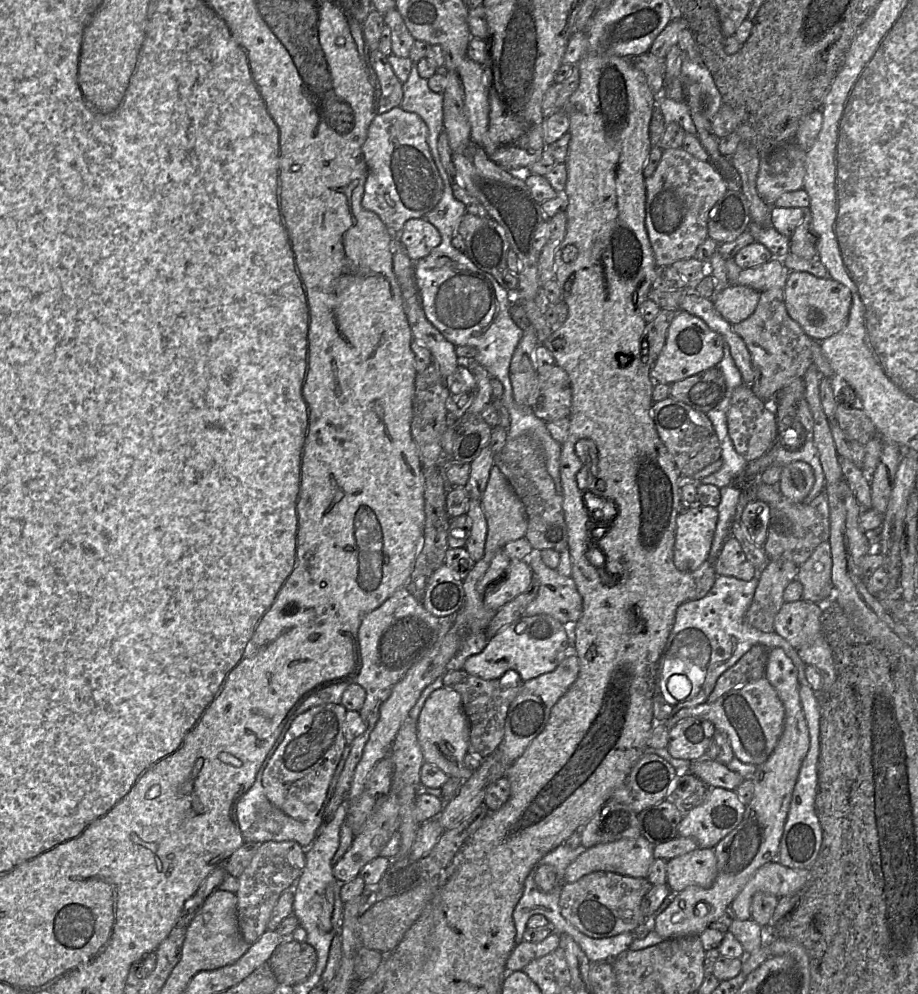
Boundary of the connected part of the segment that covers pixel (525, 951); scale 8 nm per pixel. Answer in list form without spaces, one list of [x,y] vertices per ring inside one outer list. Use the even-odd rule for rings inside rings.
[[[551,933],[537,943],[521,941],[512,950],[507,962],[508,972],[522,971],[532,960],[543,957],[559,948],[559,934]]]

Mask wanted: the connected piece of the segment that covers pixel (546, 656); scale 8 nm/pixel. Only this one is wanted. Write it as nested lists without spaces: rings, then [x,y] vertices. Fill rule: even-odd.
[[[523,614],[490,638],[479,654],[470,656],[462,670],[484,680],[500,680],[506,672],[515,671],[521,681],[526,682],[553,671],[568,655],[569,647],[566,629],[555,618],[545,614]]]

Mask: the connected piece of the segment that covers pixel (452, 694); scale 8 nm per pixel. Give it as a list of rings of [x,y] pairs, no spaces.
[[[438,688],[425,701],[417,720],[417,740],[424,762],[436,766],[449,777],[465,781],[473,770],[464,766],[464,757],[468,754],[469,722],[464,713],[459,693],[448,688]]]

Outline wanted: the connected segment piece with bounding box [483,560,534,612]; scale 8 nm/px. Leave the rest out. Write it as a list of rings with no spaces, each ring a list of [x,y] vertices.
[[[527,560],[511,561],[499,578],[499,583],[483,597],[484,605],[491,611],[498,611],[505,604],[525,593],[533,580],[533,572]]]

